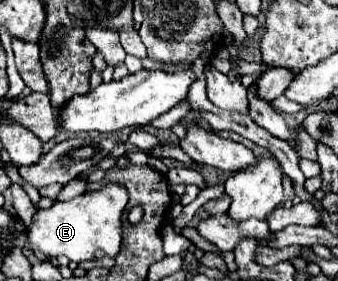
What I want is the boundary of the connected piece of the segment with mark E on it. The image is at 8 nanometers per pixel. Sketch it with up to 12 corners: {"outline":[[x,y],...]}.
{"outline":[[111,184],[37,210],[31,250],[115,258],[127,190]]}

